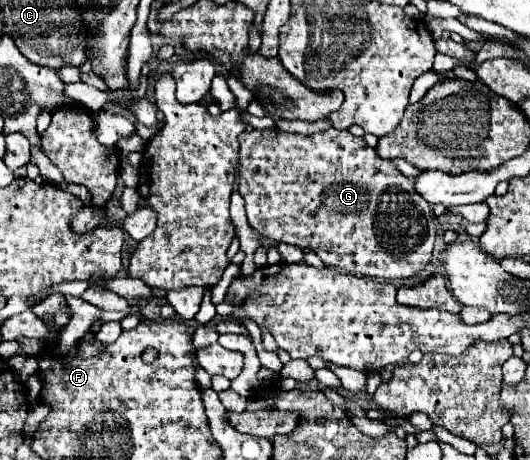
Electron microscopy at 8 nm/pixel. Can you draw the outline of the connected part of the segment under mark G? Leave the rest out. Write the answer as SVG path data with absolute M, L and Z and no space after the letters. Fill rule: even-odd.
M265 129L251 133L243 131L239 135L239 145L237 191L245 199L249 225L259 235L297 245L301 249L309 247L321 257L325 265L335 265L345 269L345 273L365 277L411 277L429 263L435 241L431 205L415 191L415 187L411 187L409 177L397 171L389 159L381 159L361 137L337 129L307 137L279 129Z

